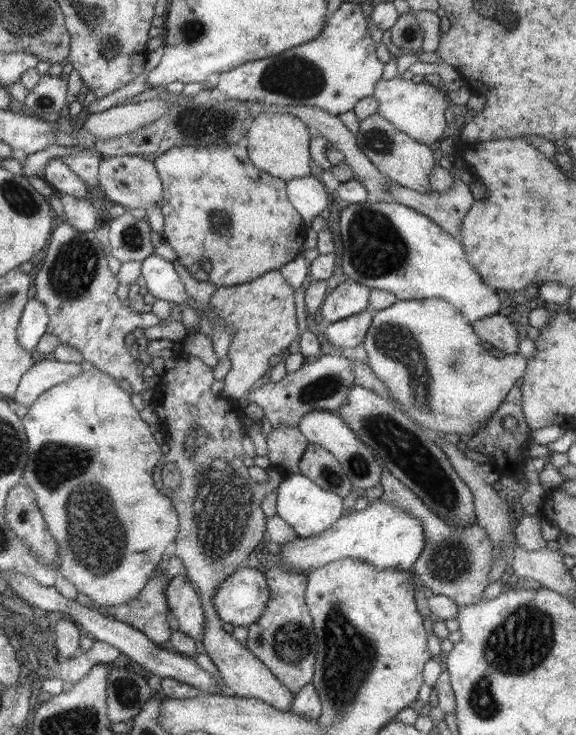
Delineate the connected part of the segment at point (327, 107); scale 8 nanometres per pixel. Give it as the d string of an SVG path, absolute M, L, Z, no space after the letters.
M341 3L326 18L324 28L315 39L278 55L249 61L218 73L214 91L228 99L278 108L317 107L337 117L353 110L359 100L373 95L384 65L375 56L375 46L359 4Z

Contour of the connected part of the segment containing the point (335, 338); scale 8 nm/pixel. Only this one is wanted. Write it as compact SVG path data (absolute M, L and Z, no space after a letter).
M370 308L357 312L343 320L329 323L323 330L326 340L334 348L345 348L352 351L355 346L363 342L365 333L371 324L371 317L374 311Z

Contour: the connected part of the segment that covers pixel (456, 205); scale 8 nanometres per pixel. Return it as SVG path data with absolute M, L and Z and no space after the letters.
M454 178L451 189L447 191L425 194L399 186L387 179L387 194L388 200L427 216L448 236L461 242L459 224L474 199L469 187L459 178Z

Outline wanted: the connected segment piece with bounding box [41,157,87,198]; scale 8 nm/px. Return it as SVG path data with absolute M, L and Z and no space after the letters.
M61 157L51 158L45 164L41 178L49 184L51 189L57 190L61 195L69 194L73 198L85 198L87 196L86 184L63 164Z

